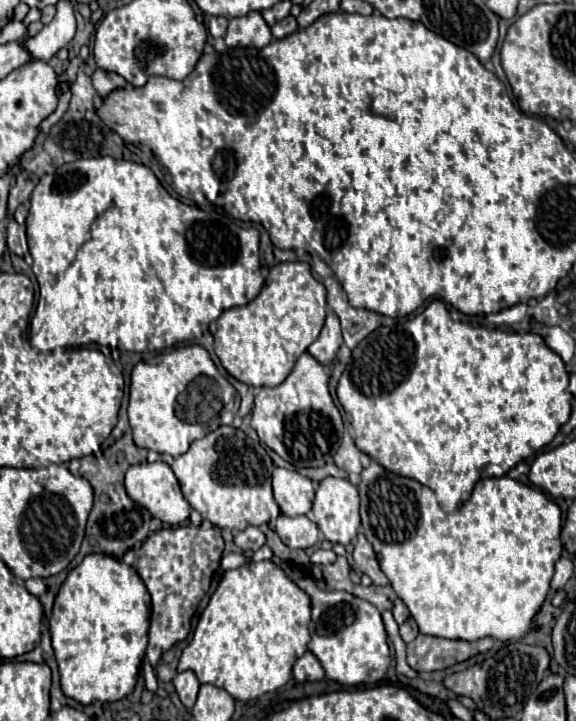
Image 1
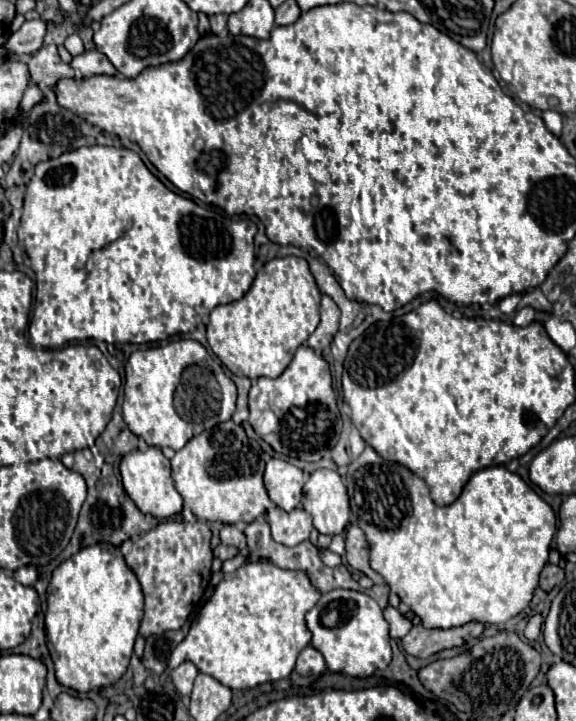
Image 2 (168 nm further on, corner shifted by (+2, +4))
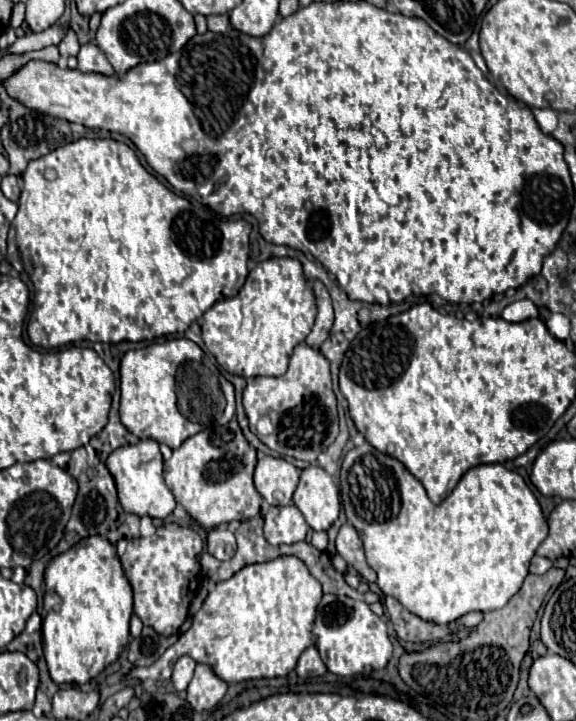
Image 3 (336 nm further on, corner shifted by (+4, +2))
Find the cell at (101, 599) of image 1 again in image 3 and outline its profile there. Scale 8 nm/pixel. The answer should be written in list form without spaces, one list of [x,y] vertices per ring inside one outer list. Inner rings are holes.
[[[88,537],[78,541],[66,553],[54,557],[44,573],[44,619],[42,639],[44,655],[50,669],[50,677],[58,685],[86,685],[98,677],[108,665],[112,665],[130,641],[130,617],[132,617],[132,587],[122,571],[116,547],[108,539]]]

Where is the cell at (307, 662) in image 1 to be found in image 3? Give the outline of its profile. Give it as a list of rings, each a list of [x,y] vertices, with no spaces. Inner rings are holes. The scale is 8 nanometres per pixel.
[[[314,645],[308,647],[300,655],[298,665],[296,665],[296,673],[298,673],[298,677],[304,677],[304,679],[308,679],[308,677],[320,677],[320,675],[326,673],[326,665],[322,663],[322,659],[318,655],[318,649]]]

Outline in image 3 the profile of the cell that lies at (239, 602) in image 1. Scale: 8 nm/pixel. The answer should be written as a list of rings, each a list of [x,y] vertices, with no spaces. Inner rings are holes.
[[[278,557],[268,563],[246,565],[230,579],[216,583],[202,609],[194,615],[190,629],[154,665],[136,667],[130,671],[130,677],[140,681],[168,681],[174,663],[182,655],[210,665],[226,683],[286,677],[294,669],[300,653],[316,643],[312,623],[320,599],[320,581],[296,557]]]

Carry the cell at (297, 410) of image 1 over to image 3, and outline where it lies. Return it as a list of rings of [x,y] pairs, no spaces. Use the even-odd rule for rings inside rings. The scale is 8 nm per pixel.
[[[300,343],[294,349],[288,371],[282,377],[248,379],[242,403],[252,431],[262,415],[270,417],[274,433],[260,437],[260,441],[284,457],[316,461],[316,457],[328,449],[338,435],[338,411],[330,381],[330,363],[318,349],[312,349],[306,343]]]

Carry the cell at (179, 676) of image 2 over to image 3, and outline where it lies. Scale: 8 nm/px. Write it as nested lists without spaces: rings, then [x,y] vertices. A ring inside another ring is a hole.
[[[180,657],[174,665],[174,673],[172,673],[172,685],[176,691],[186,691],[190,679],[192,679],[192,673],[194,673],[194,667],[196,663],[190,659],[190,657]]]

